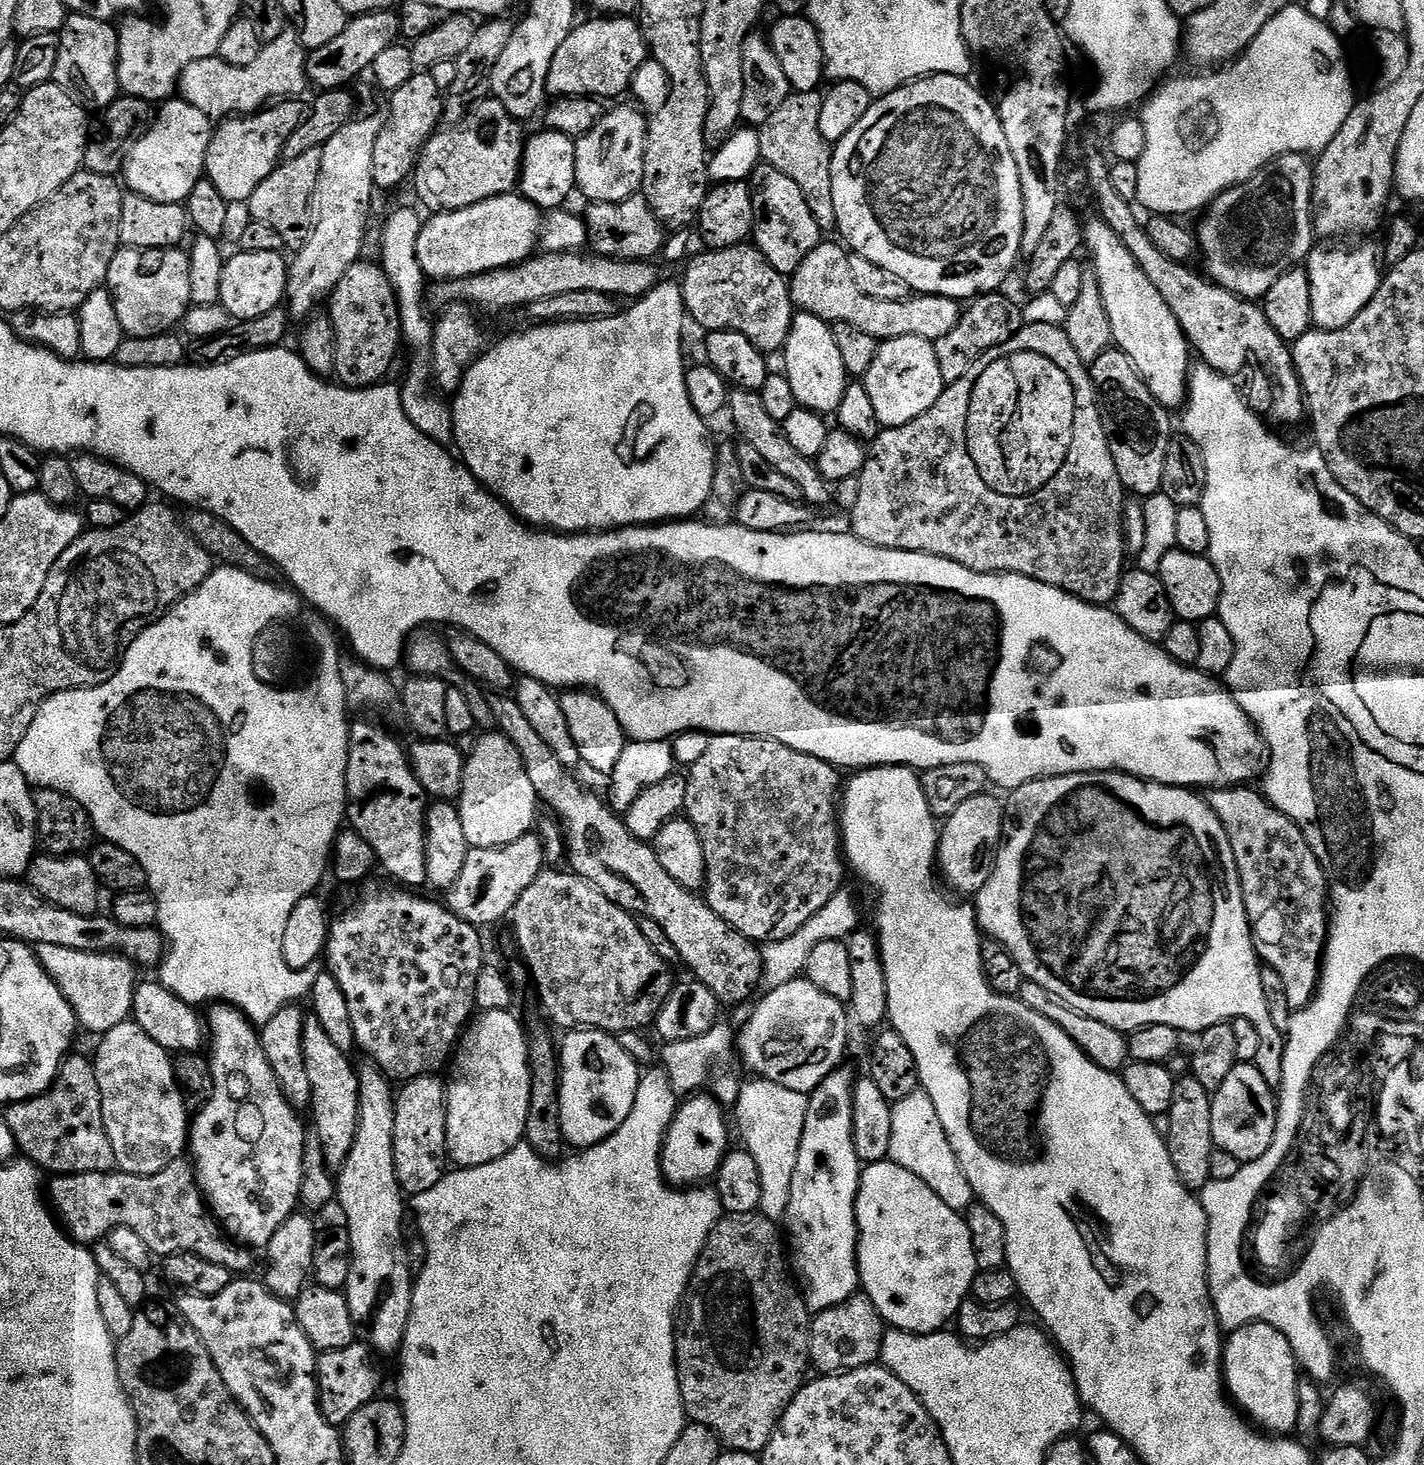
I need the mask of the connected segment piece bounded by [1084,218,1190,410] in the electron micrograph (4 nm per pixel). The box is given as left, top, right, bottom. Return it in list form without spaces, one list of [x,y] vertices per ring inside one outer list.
[[[1093,218],[1084,224],[1084,244],[1086,252],[1088,248],[1092,255],[1090,268],[1096,273],[1098,286],[1102,290],[1102,302],[1106,304],[1106,315],[1110,318],[1113,345],[1124,352],[1126,358],[1130,358],[1142,382],[1146,382],[1150,394],[1154,394],[1163,408],[1179,409],[1186,400],[1190,345],[1174,310],[1166,306],[1166,298],[1162,298],[1154,282],[1142,274],[1130,250],[1122,246],[1118,234],[1114,234],[1114,230],[1110,230],[1104,220]]]

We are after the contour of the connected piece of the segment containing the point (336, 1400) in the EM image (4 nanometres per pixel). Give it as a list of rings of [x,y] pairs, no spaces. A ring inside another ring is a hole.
[[[357,1342],[342,1350],[321,1352],[316,1358],[316,1393],[320,1412],[328,1424],[343,1426],[366,1402],[377,1399],[380,1388],[380,1368],[375,1364],[374,1353],[367,1344]]]

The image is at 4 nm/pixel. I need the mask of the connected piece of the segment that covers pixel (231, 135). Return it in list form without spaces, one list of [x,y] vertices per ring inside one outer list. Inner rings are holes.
[[[285,98],[258,112],[253,112],[251,116],[228,118],[215,125],[212,135],[207,137],[203,175],[229,204],[245,203],[254,194],[254,190],[258,190],[258,186],[262,186],[262,182],[266,182],[266,178],[270,178],[276,165],[281,163],[284,147],[290,134],[294,134],[294,130],[300,128],[300,125],[304,123],[306,115],[304,102],[300,98]]]

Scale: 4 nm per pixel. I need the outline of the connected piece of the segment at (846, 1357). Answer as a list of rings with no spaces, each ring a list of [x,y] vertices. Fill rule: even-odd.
[[[863,1294],[852,1296],[825,1312],[815,1313],[812,1316],[808,1355],[811,1367],[815,1371],[817,1368],[820,1374],[839,1374],[877,1363],[885,1331],[886,1325],[874,1302],[870,1302],[870,1298]]]

